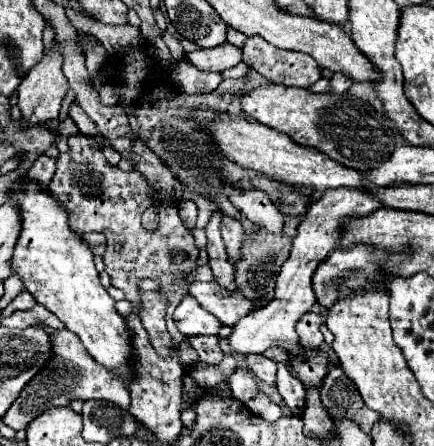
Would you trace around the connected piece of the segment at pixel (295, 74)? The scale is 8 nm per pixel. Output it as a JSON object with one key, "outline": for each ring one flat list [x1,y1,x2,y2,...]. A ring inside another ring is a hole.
{"outline":[[250,36,242,52,244,62,274,84,308,88,320,78,320,68,312,56,280,50,262,36]]}

